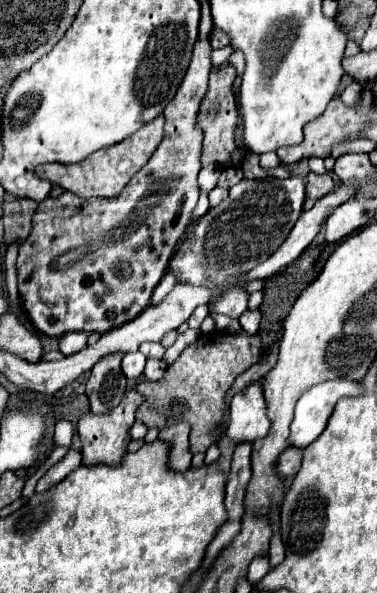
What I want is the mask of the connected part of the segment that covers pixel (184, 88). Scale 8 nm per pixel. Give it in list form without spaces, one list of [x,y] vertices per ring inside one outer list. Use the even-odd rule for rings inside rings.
[[[198,39],[186,77],[164,109],[164,141],[118,197],[90,199],[86,203],[66,191],[58,199],[48,197],[38,205],[32,233],[20,247],[16,265],[24,309],[44,335],[60,337],[70,331],[106,333],[132,321],[150,305],[152,291],[164,277],[200,195],[196,177],[202,133],[196,127],[196,113],[208,89],[210,55],[210,39]],[[84,245],[90,249],[84,257],[64,257],[64,251]]]

